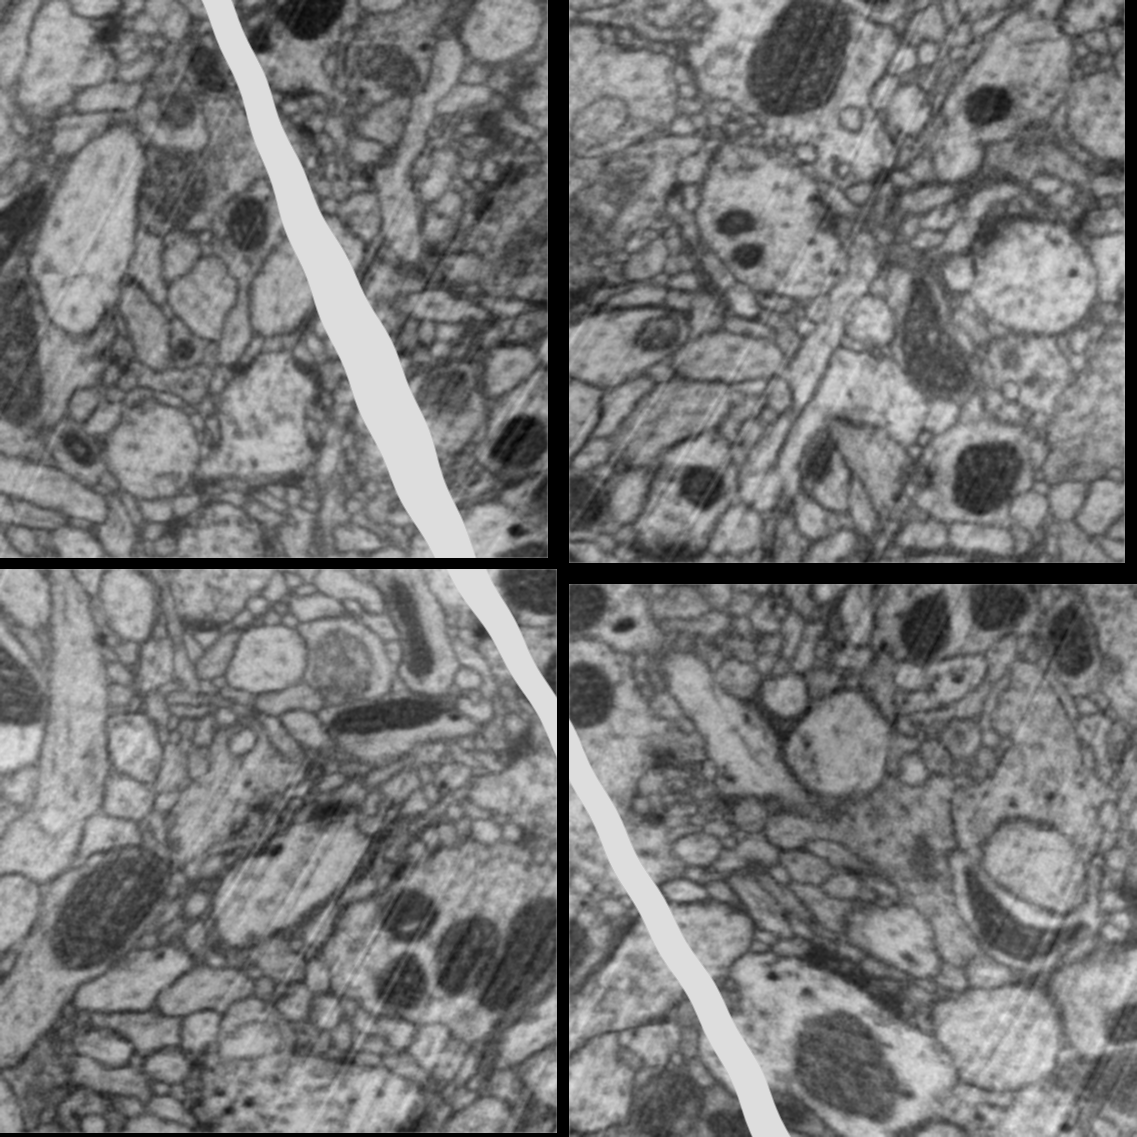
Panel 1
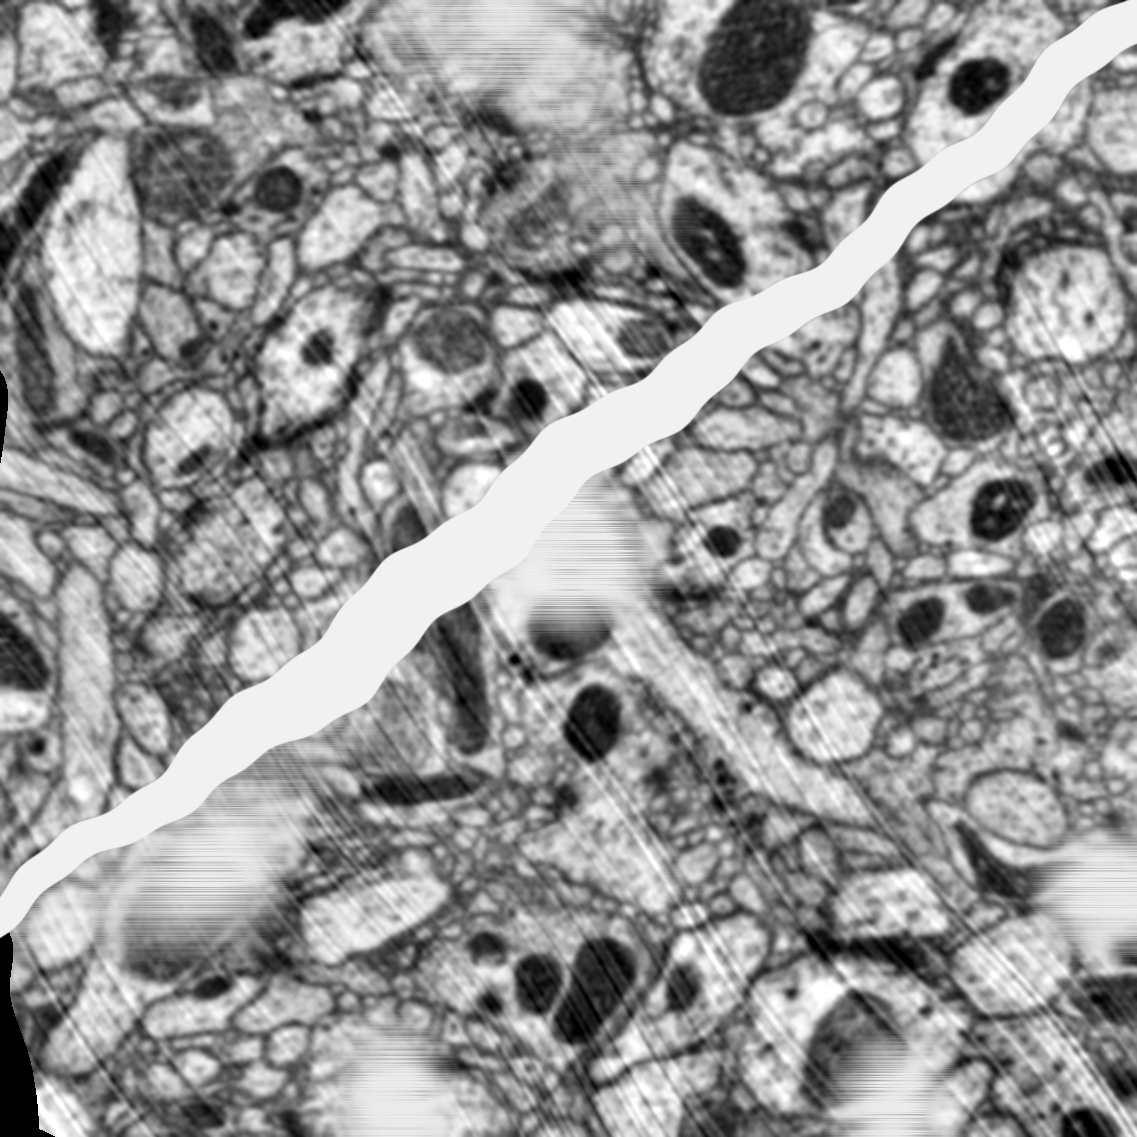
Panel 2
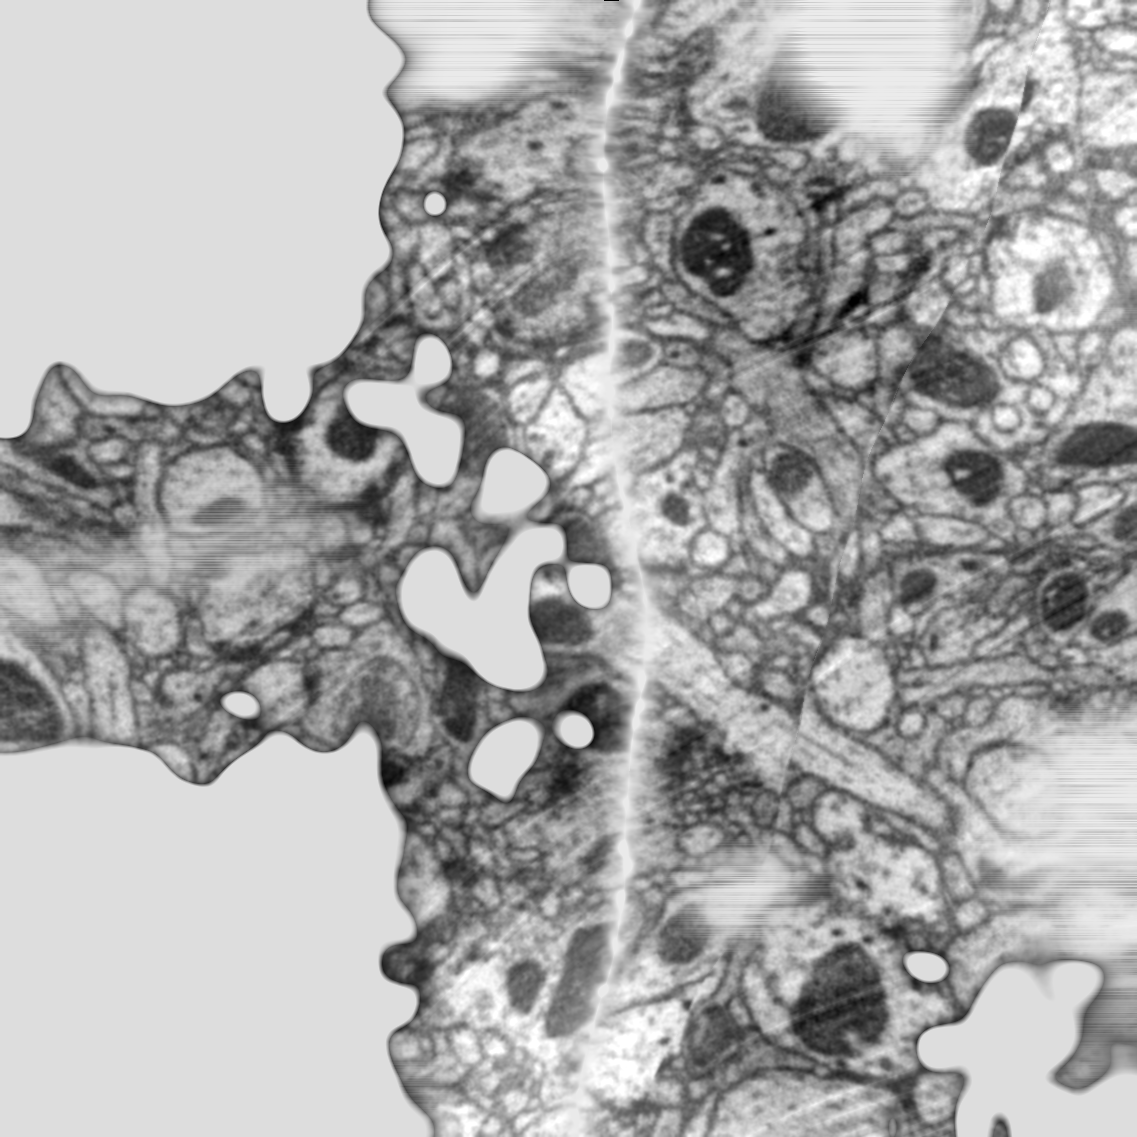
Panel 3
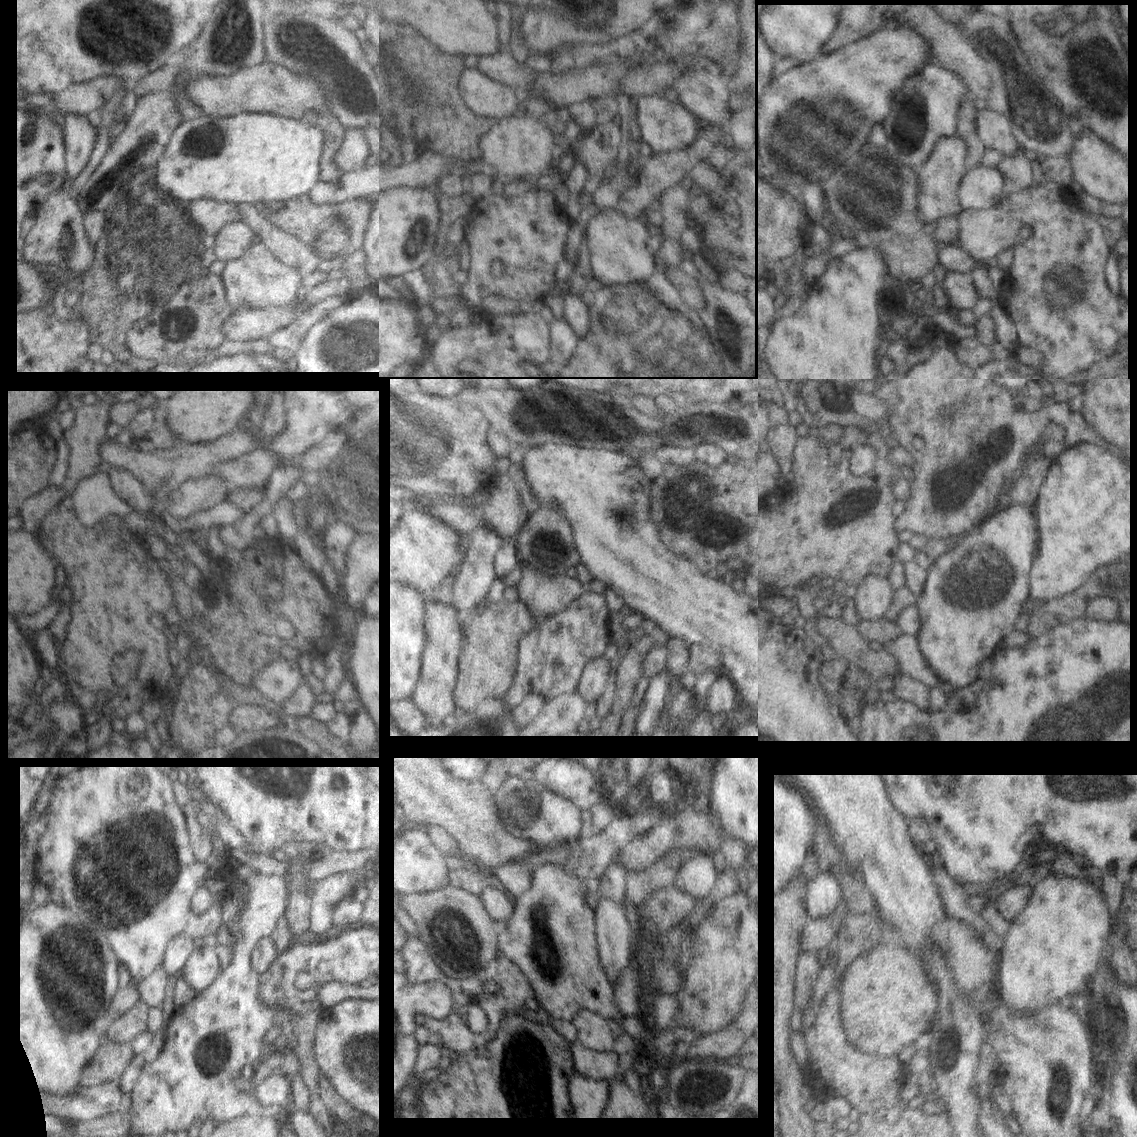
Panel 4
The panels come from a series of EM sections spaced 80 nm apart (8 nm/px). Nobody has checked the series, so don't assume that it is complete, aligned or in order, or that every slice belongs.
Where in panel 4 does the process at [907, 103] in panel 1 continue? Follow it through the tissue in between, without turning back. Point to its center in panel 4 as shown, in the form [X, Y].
[202, 969]

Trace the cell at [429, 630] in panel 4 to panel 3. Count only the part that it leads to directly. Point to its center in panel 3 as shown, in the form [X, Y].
[665, 386]

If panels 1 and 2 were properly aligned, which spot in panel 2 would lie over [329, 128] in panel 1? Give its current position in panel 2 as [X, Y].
[343, 111]

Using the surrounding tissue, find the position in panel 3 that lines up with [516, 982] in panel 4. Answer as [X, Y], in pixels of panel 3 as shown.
[995, 442]

